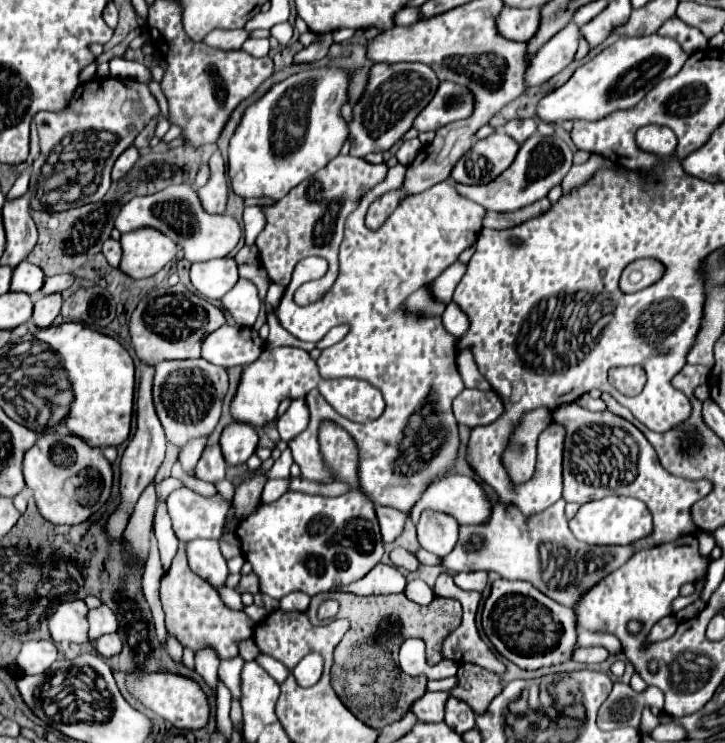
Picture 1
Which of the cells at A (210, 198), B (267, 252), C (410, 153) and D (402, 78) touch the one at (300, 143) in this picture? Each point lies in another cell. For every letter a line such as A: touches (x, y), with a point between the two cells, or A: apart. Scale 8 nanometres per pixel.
A: touches (227, 175)
B: touches (309, 176)
C: apart
D: touches (349, 130)

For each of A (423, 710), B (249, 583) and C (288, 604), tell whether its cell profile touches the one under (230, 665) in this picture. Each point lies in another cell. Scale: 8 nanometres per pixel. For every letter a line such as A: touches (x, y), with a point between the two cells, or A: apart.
A: apart
B: apart
C: apart

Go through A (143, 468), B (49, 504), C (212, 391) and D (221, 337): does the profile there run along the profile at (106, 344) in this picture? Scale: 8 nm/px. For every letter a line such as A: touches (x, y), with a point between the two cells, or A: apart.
A: touches (134, 400)
B: touches (81, 437)
C: apart
D: apart

